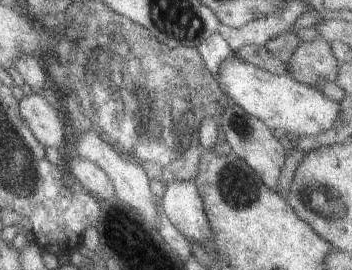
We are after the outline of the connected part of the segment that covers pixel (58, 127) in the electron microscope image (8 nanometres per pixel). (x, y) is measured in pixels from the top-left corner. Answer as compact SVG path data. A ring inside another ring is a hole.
M28 94L18 100L20 118L30 128L32 136L42 146L52 148L66 148L66 122L62 120L60 112L50 106L40 94Z

